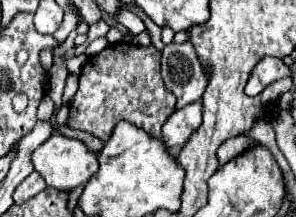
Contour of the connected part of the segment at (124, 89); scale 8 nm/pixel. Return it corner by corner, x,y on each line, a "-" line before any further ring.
128,42
112,44
102,54
88,58
80,72
80,86
70,102
68,128
90,132
92,136
106,142
112,128
120,120
142,128
154,138
160,138
162,124
174,112
176,98
166,90
160,78
160,52
150,46
134,46

